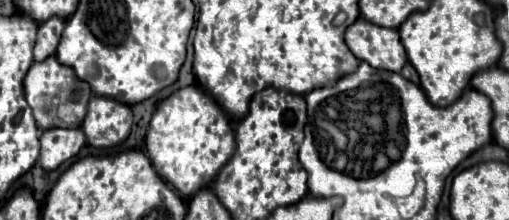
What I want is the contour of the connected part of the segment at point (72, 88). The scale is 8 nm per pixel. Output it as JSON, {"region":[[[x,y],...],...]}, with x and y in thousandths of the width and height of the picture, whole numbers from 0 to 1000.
{"region":[[[106,255],[90,264],[86,282],[79,291],[63,291],[63,309],[55,318],[51,336],[51,364],[47,364],[47,418],[51,418],[51,455],[67,509],[67,545],[71,545],[71,573],[79,591],[102,591],[102,573],[110,582],[157,582],[157,555],[165,555],[165,518],[169,518],[169,491],[173,491],[173,455],[181,436],[181,409],[169,373],[153,364],[145,318],[134,309],[134,300],[122,300]]]}

